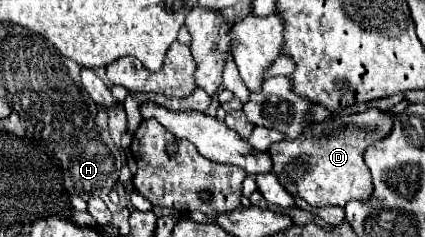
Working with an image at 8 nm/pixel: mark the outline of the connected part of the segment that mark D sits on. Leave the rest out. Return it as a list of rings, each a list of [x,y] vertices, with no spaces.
[[[366,109],[362,113],[338,111],[334,113],[334,119],[316,123],[316,131],[312,131],[312,135],[304,135],[304,139],[282,139],[278,143],[272,143],[266,151],[272,157],[272,171],[288,193],[298,195],[314,207],[344,207],[354,199],[364,201],[372,193],[372,181],[364,163],[364,151],[368,145],[388,135],[394,119],[396,115],[382,113],[378,109]]]

